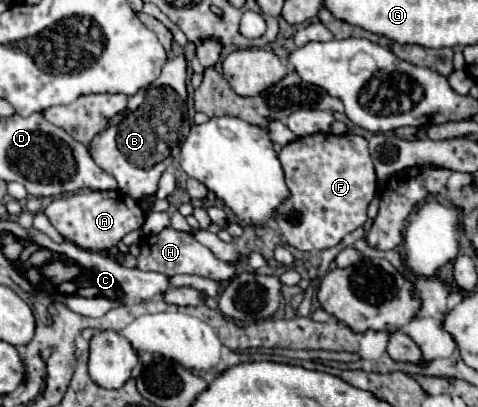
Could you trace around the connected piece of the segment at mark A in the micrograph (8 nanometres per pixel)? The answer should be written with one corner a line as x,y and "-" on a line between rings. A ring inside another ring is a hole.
84,188
71,196
55,198
43,212
65,240
71,240
79,248
91,252
111,250
125,238
125,234
139,230
145,222
145,212
139,206
139,202
121,194
119,190
99,192

